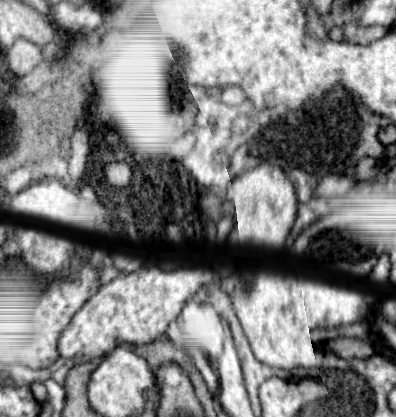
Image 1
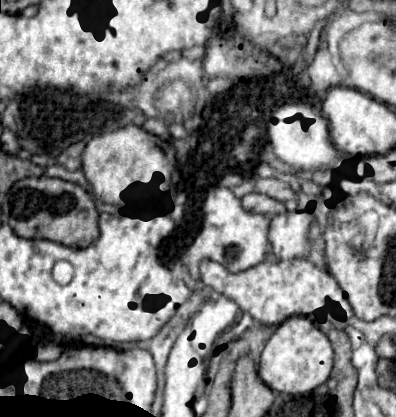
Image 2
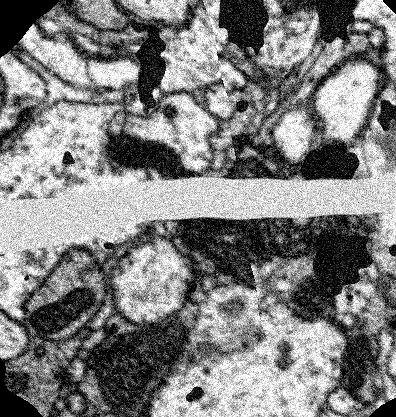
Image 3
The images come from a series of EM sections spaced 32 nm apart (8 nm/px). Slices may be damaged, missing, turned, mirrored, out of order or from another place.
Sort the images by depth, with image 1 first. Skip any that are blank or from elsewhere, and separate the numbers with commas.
1, 3, 2

